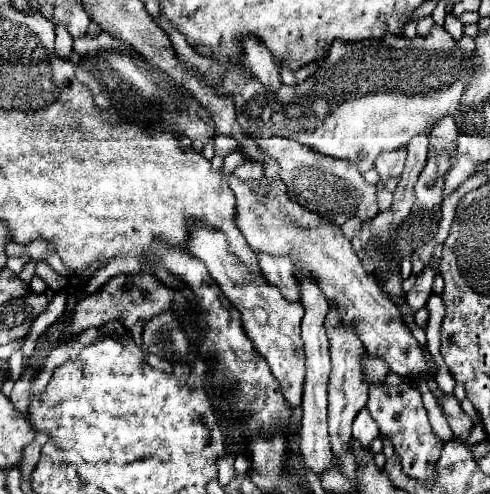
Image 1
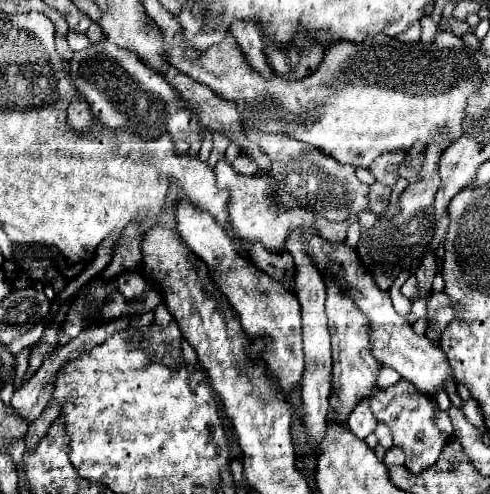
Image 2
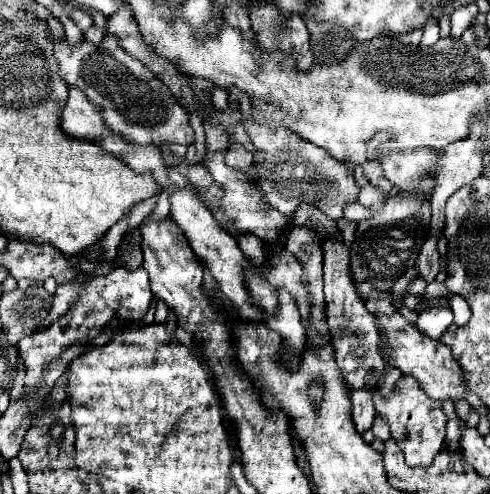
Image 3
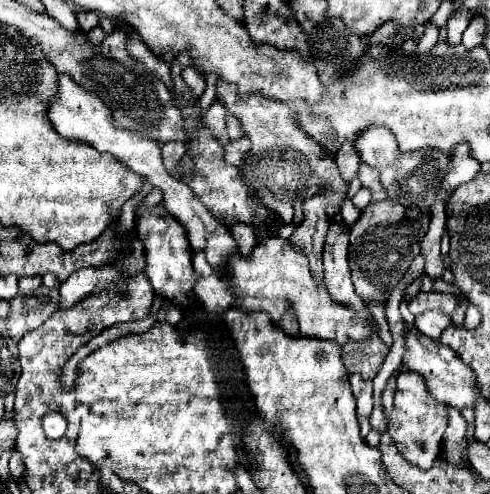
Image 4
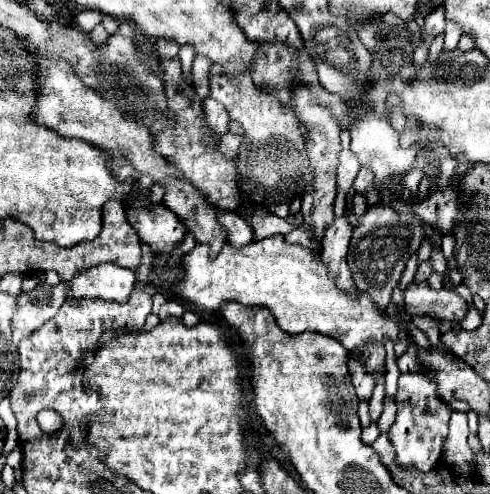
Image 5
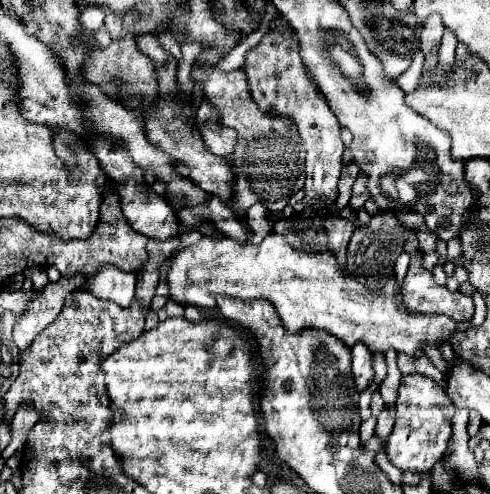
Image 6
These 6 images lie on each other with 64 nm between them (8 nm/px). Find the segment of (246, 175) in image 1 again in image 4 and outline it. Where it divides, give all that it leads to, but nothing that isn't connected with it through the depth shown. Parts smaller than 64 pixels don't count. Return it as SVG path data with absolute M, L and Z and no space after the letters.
M242 136L242 138L238 138L238 140L228 140L228 142L224 144L224 160L226 160L228 164L238 166L238 164L242 164L244 154L246 154L248 150L250 150L250 140L248 140L246 136Z

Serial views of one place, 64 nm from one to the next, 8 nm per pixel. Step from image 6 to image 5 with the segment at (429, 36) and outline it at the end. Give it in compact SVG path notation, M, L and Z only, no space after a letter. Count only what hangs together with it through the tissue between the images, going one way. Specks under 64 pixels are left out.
M434 10L430 12L426 18L424 18L424 30L422 30L422 40L426 40L426 36L438 36L444 32L444 26L446 26L446 20L444 20L444 14L440 10Z

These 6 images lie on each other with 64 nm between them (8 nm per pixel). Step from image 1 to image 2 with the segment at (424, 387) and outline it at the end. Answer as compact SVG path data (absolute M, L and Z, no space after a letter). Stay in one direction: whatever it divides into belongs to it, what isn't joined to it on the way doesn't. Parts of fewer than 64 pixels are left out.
M440 409L436 410L436 426L447 438L453 436L453 426L447 412L442 412Z

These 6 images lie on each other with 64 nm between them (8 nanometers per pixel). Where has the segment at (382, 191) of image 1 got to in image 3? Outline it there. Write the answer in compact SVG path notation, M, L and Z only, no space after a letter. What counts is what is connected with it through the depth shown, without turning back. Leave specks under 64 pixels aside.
M367 184L361 188L357 201L364 207L370 208L372 207L372 205L381 204L381 201L383 201L381 199L382 196L384 196L384 202L385 202L388 196L382 194L382 192L378 190L376 187Z

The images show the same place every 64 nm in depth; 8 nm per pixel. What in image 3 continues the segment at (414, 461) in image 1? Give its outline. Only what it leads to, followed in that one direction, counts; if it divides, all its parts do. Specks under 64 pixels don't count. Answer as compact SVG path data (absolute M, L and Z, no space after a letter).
M402 376L396 382L396 388L388 398L382 398L380 394L374 394L374 406L376 412L388 422L390 434L396 440L398 448L406 456L406 464L416 466L428 466L432 464L434 456L444 448L444 432L446 432L446 414L442 410L442 404L438 400L432 400L412 376Z

